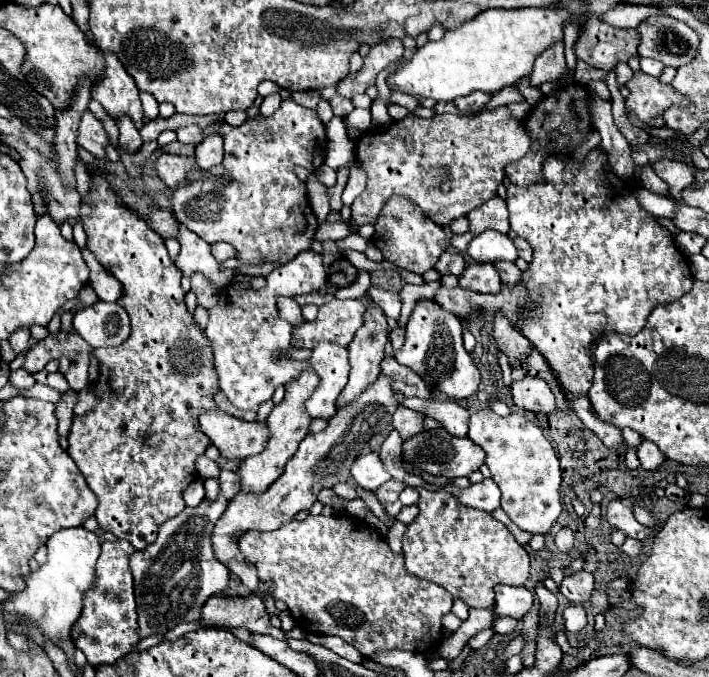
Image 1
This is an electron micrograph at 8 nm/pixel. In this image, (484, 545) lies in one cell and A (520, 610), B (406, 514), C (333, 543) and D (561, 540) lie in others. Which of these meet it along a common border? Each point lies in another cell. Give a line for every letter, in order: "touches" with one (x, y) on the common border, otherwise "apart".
A: touches (504, 584)
B: touches (416, 514)
C: touches (424, 578)
D: apart

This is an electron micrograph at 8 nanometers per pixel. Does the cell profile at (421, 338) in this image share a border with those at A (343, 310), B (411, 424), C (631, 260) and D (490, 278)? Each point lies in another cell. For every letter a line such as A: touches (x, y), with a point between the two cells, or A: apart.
A: apart
B: apart
C: touches (446, 309)
D: apart

